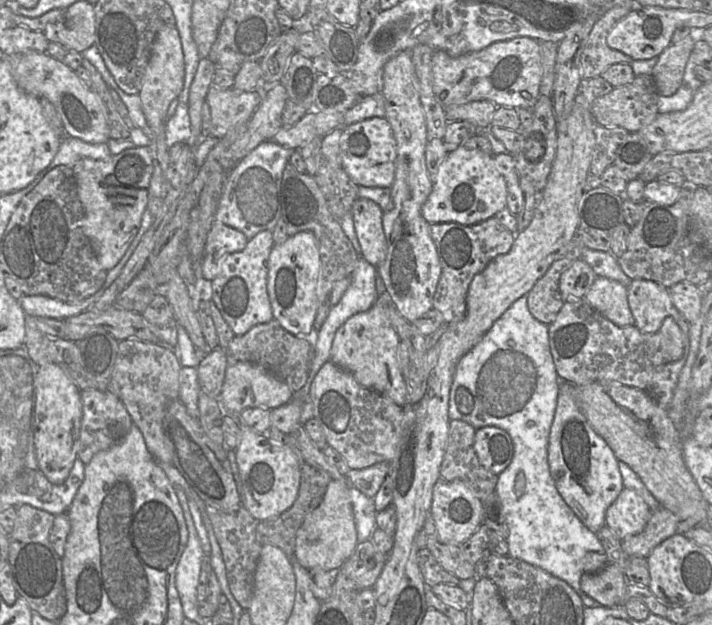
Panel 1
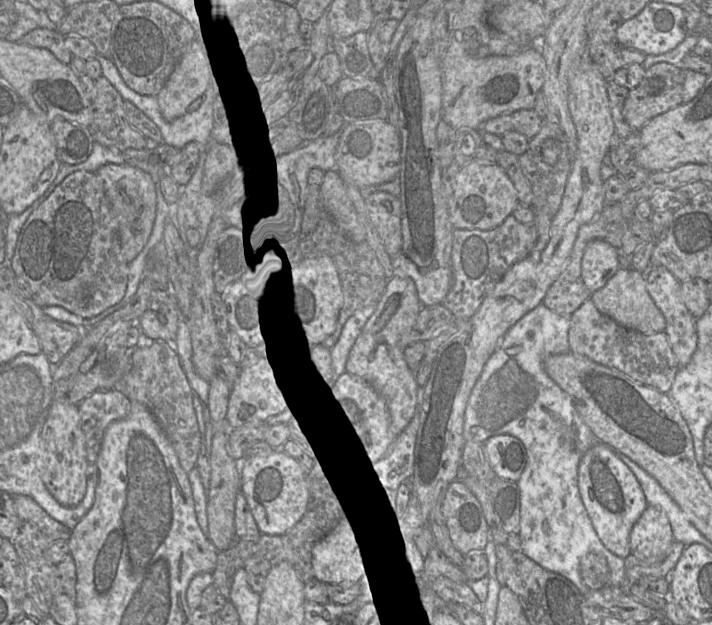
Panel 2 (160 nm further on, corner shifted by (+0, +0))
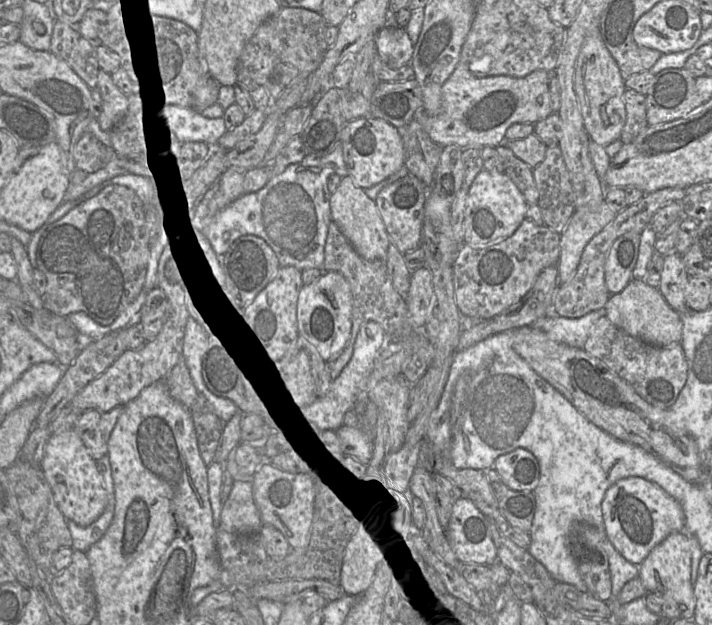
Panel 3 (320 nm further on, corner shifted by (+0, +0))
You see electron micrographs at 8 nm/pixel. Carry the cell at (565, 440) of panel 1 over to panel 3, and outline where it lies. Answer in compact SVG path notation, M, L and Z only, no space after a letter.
M627 477L615 482L607 489L601 508L609 541L636 566L669 534L684 529L685 516L681 505L657 484L640 477Z

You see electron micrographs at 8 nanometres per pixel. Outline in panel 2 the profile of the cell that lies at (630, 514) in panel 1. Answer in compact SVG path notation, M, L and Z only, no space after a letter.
M651 505L643 511L629 534L631 553L644 558L662 556L674 541L666 514Z

